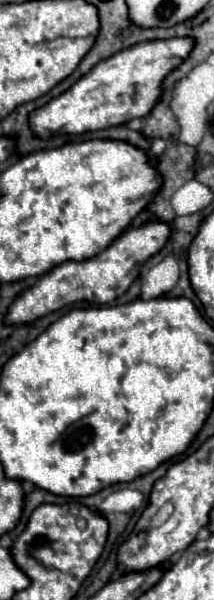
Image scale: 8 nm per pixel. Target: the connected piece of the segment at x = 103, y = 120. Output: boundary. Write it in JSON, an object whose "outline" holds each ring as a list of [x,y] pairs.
{"outline":[[[193,37],[155,39],[131,45],[131,49],[123,49],[123,53],[115,53],[115,57],[109,57],[107,61],[95,65],[95,69],[83,75],[63,95],[51,99],[41,109],[35,109],[29,117],[31,129],[39,137],[47,139],[57,133],[77,135],[83,131],[97,131],[121,125],[135,117],[145,117],[163,95],[163,77],[177,69],[191,55],[193,49]]]}

